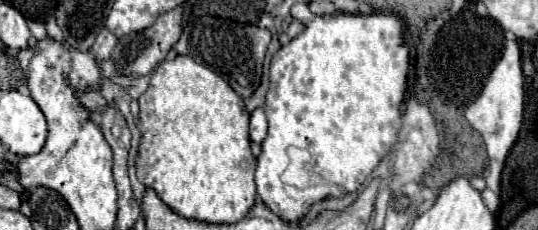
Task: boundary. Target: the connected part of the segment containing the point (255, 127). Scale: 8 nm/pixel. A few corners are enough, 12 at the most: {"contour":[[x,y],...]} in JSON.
{"contour":[[264,110],[250,116],[250,142],[262,144],[268,132]]}

